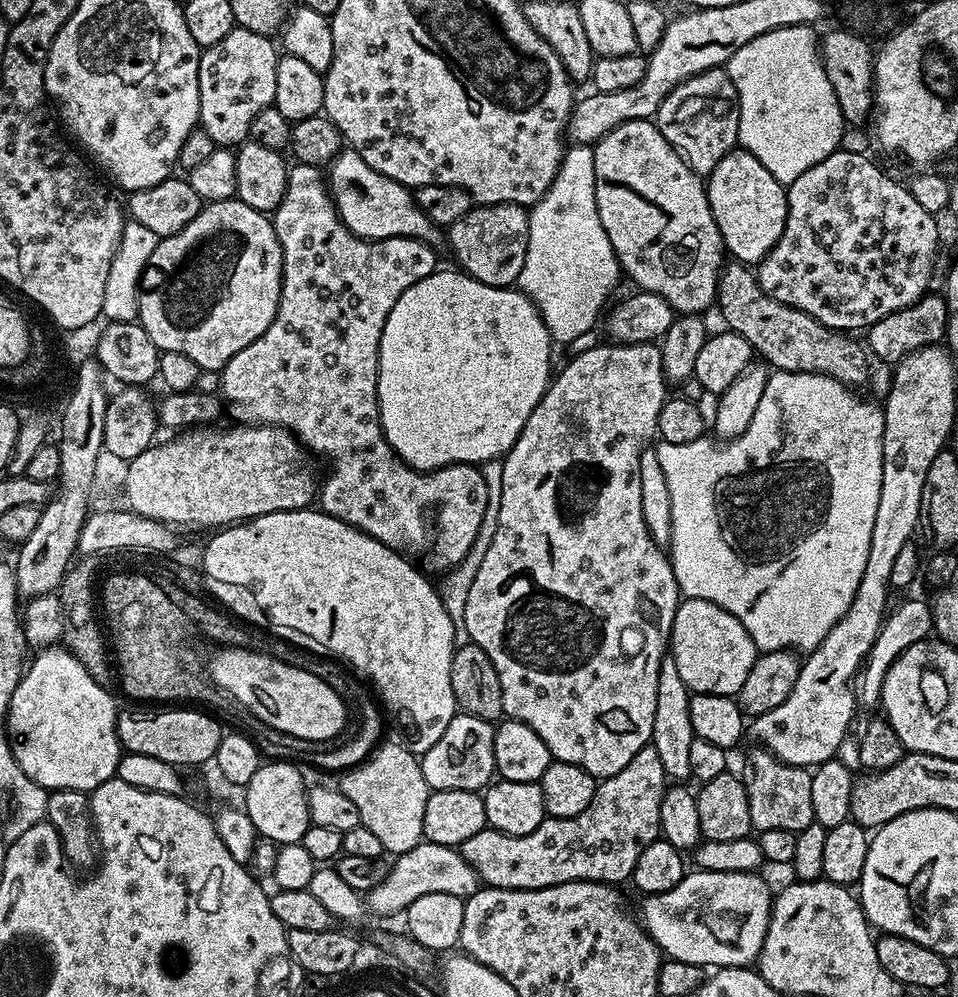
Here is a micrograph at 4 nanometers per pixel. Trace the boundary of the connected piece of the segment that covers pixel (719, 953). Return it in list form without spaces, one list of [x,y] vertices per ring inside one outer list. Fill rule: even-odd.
[[[692,870],[674,890],[645,895],[638,916],[665,957],[712,970],[747,968],[760,959],[772,913],[774,892],[762,877],[760,872]]]

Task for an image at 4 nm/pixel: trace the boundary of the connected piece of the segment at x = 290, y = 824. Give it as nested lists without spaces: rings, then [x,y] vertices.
[[[273,759],[261,763],[258,774],[243,785],[244,801],[242,807],[248,813],[250,822],[254,822],[257,833],[268,840],[273,840],[276,846],[299,844],[312,823],[308,809],[308,788],[304,784],[304,776],[295,768],[295,763],[287,759]]]

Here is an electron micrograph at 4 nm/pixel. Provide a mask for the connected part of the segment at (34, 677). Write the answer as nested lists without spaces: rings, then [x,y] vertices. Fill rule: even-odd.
[[[49,646],[35,656],[8,707],[6,731],[12,753],[18,766],[38,786],[90,794],[102,782],[113,779],[120,765],[122,749],[116,733],[116,700],[109,689],[90,678],[86,666],[67,648]]]

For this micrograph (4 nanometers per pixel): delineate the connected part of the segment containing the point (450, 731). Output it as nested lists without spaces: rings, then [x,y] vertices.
[[[458,714],[446,726],[442,738],[430,746],[420,756],[422,775],[426,777],[429,789],[438,790],[470,790],[480,792],[493,783],[496,763],[494,762],[495,727],[482,718],[474,718],[467,714]]]

